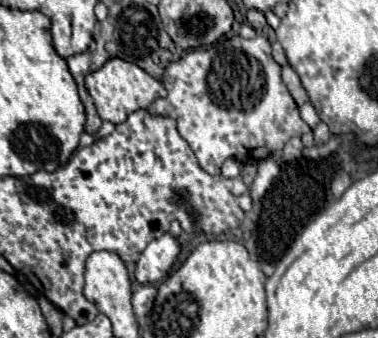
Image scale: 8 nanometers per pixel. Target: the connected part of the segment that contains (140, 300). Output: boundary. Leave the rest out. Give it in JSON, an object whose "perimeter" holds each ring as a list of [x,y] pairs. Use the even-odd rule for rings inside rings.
{"perimeter":[[[143,284],[133,292],[133,310],[139,318],[143,318],[151,310],[155,296],[157,296],[157,288],[153,284]]]}

